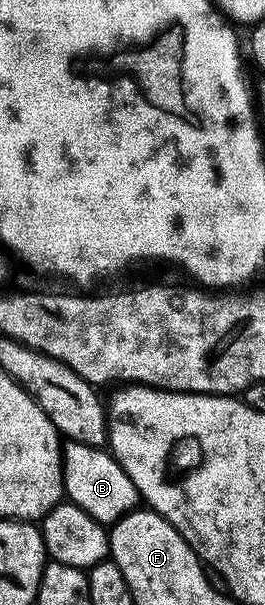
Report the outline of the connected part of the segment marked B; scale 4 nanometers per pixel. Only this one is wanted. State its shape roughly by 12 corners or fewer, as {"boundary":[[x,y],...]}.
{"boundary":[[67,440],[62,488],[101,525],[139,508],[105,448]]}

